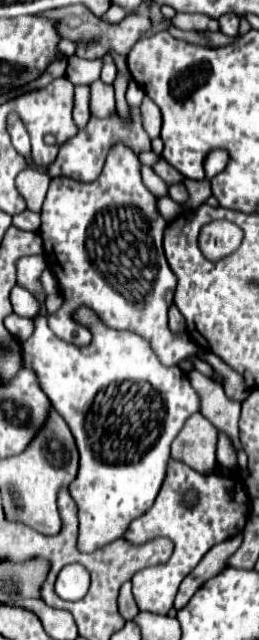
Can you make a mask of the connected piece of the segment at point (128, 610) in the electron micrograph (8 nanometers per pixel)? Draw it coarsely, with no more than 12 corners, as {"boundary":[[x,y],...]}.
{"boundary":[[130,581],[120,587],[118,611],[126,621],[140,611]]}

